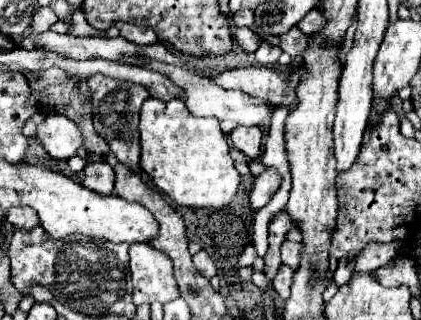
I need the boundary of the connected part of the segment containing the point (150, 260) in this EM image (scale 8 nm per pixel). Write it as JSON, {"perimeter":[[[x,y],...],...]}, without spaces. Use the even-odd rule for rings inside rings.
{"perimeter":[[[131,244],[131,282],[133,282],[133,304],[167,304],[179,296],[177,282],[173,278],[171,258],[151,244]]]}

